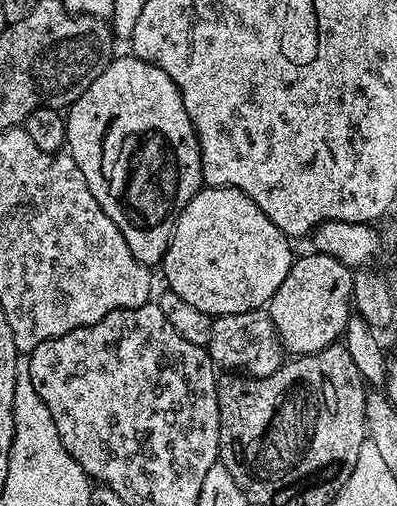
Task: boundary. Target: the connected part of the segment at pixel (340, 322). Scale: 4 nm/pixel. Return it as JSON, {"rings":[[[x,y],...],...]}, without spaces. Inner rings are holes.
{"rings":[[[311,254],[301,259],[299,256],[293,262],[290,273],[286,273],[286,281],[278,285],[278,293],[274,293],[266,307],[283,346],[293,356],[314,354],[323,347],[335,344],[345,334],[354,307],[353,268],[333,256]]]}

